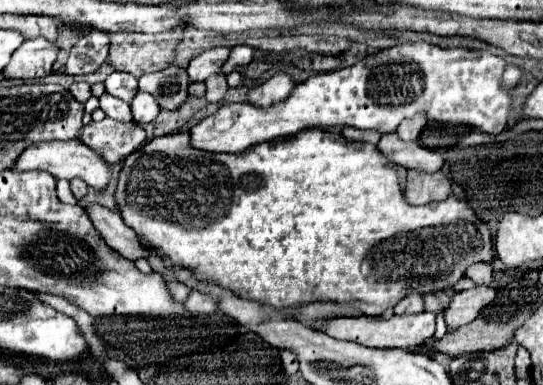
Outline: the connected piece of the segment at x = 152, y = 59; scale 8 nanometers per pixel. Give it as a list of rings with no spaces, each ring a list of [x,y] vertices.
[[[184,24],[176,26],[170,32],[162,32],[162,34],[136,34],[136,32],[108,32],[110,38],[110,52],[108,52],[108,60],[114,66],[114,70],[120,72],[128,72],[134,78],[140,78],[142,74],[148,72],[160,72],[164,68],[168,68],[174,62],[176,56],[176,46],[180,44],[180,34],[184,32]]]

